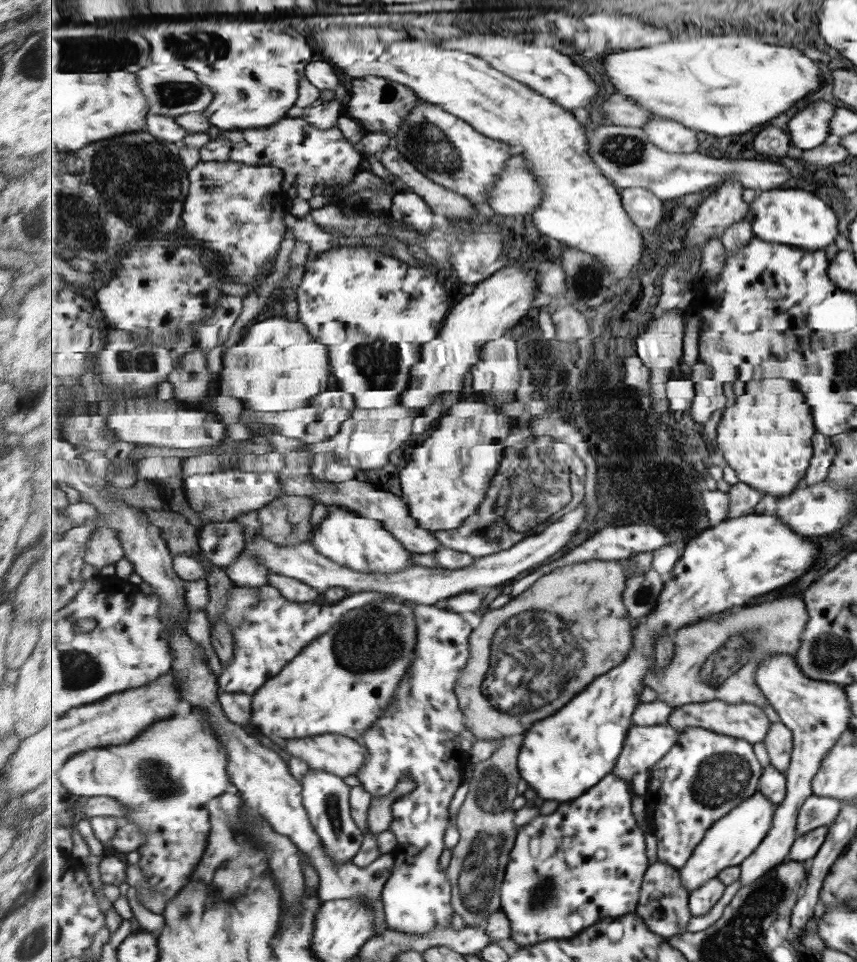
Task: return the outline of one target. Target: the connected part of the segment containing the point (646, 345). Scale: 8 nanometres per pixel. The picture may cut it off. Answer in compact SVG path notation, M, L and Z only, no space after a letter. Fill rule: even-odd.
M667 311L663 316L653 318L648 324L648 330L638 335L636 352L642 358L645 366L650 371L651 384L665 384L677 374L679 364L683 358L683 336L685 336L684 311Z

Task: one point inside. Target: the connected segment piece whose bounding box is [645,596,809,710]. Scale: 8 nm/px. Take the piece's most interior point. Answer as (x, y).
(712, 661)

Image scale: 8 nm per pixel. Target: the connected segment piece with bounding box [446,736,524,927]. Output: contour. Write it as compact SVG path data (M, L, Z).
M523 736L507 737L491 758L472 765L470 790L457 816L461 838L452 849L446 872L452 883L456 914L472 927L484 927L491 914L502 908L502 884L518 835L513 824L516 811L513 800L517 798L517 784L522 779L518 758L523 740Z

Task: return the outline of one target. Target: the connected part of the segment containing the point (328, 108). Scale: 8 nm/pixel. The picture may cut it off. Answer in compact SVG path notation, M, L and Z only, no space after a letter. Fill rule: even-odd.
M341 83L341 85L334 90L335 99L329 100L329 102L323 102L321 105L315 107L309 106L303 108L295 105L293 108L287 110L287 116L307 119L307 121L314 124L315 127L319 127L319 129L325 130L333 128L338 126L339 117L343 114L341 113L343 104L341 104L340 98L347 96L347 94L349 94L347 86L343 86Z

